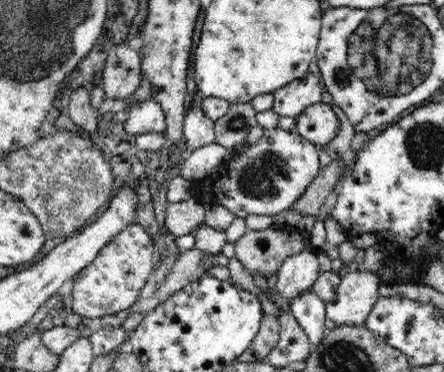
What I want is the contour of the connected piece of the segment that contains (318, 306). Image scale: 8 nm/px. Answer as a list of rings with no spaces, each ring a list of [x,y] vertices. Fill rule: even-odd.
[[[302,292],[298,298],[290,300],[292,316],[300,322],[304,332],[308,334],[312,346],[322,344],[326,338],[326,302],[316,292]]]

